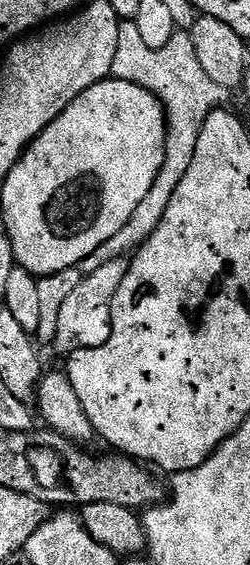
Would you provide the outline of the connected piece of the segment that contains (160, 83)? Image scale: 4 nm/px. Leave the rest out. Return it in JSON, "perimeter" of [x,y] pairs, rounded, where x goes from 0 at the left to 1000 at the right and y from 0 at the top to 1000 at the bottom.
{"perimeter":[[[488,39],[476,51],[476,80],[460,87],[448,138],[552,147],[564,156],[588,158],[640,177],[660,195],[660,283],[636,299],[636,313],[620,313],[620,327],[604,327],[588,349],[572,349],[556,370],[524,377],[524,391],[444,419],[364,455],[348,455],[320,469],[328,488],[380,483],[380,476],[408,474],[436,462],[492,458],[544,446],[620,412],[636,391],[652,391],[652,375],[668,370],[692,336],[732,320],[752,294],[780,274],[780,258],[792,255],[796,235],[840,200],[904,188],[924,168],[904,154],[864,149],[812,124],[812,115],[784,99],[768,60],[748,55],[712,55],[692,60],[684,73],[644,88],[596,87],[560,62],[544,39]]]}

